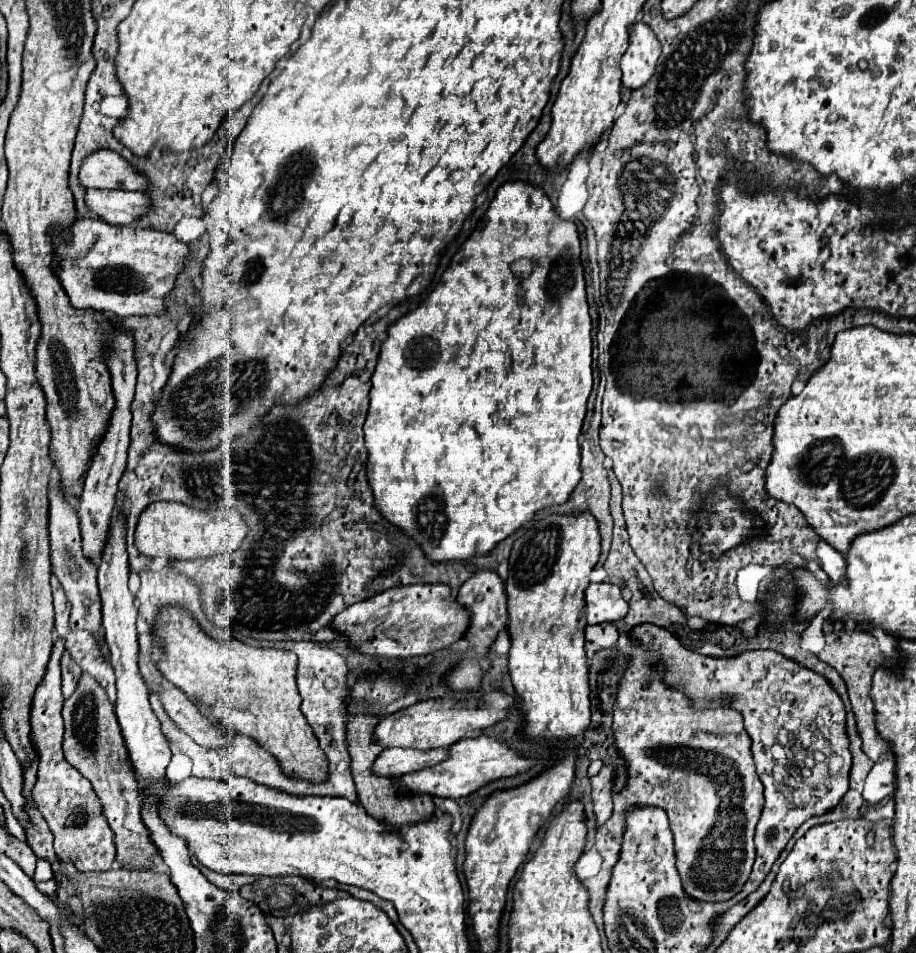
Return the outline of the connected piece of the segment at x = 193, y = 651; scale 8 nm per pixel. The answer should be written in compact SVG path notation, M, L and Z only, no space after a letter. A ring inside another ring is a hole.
M179 607L165 609L157 627L167 655L159 669L167 681L177 685L191 699L211 705L211 715L221 719L231 731L257 739L279 759L287 775L311 781L323 781L327 777L327 757L319 749L317 737L301 713L301 697L295 681L295 653L257 649L235 639L215 641L199 629L187 611Z

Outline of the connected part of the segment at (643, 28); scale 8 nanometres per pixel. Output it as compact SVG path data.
M635 21L635 25L631 25L631 47L621 57L623 85L627 89L637 89L645 85L655 73L659 55L661 45L655 33L651 33L647 23Z

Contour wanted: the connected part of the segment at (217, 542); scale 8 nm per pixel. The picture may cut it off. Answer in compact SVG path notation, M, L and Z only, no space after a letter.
M151 503L139 515L135 527L135 547L145 557L167 557L167 559L197 559L211 557L217 553L233 553L239 549L247 535L247 525L235 509L221 511L199 511L183 503Z

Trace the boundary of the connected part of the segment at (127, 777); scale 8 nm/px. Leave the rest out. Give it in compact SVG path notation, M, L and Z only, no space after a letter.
M83 673L75 693L63 703L63 721L65 759L91 781L95 793L99 795L107 823L115 833L117 863L135 861L135 871L155 869L159 849L151 841L151 835L141 819L139 783L135 771L131 769L131 761L127 761L127 749L123 749L123 735L119 733L119 723L115 721L115 707L91 675Z

